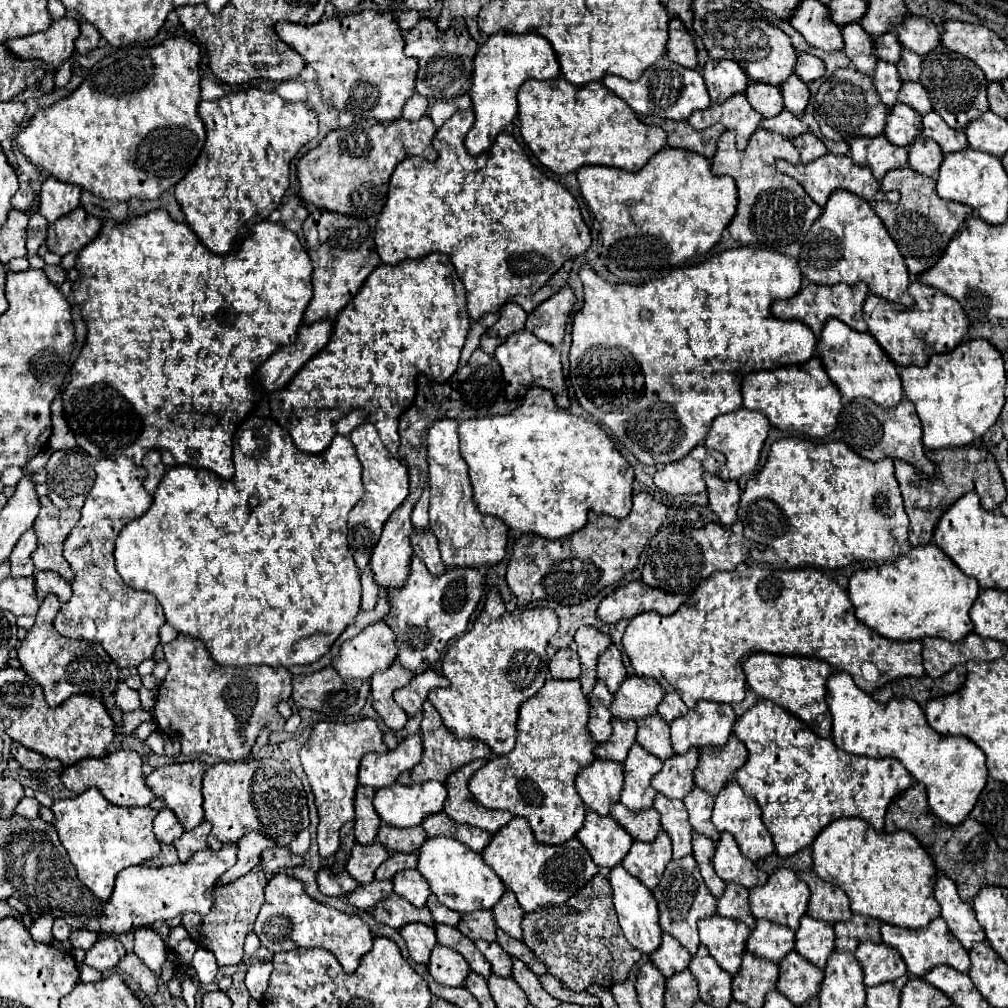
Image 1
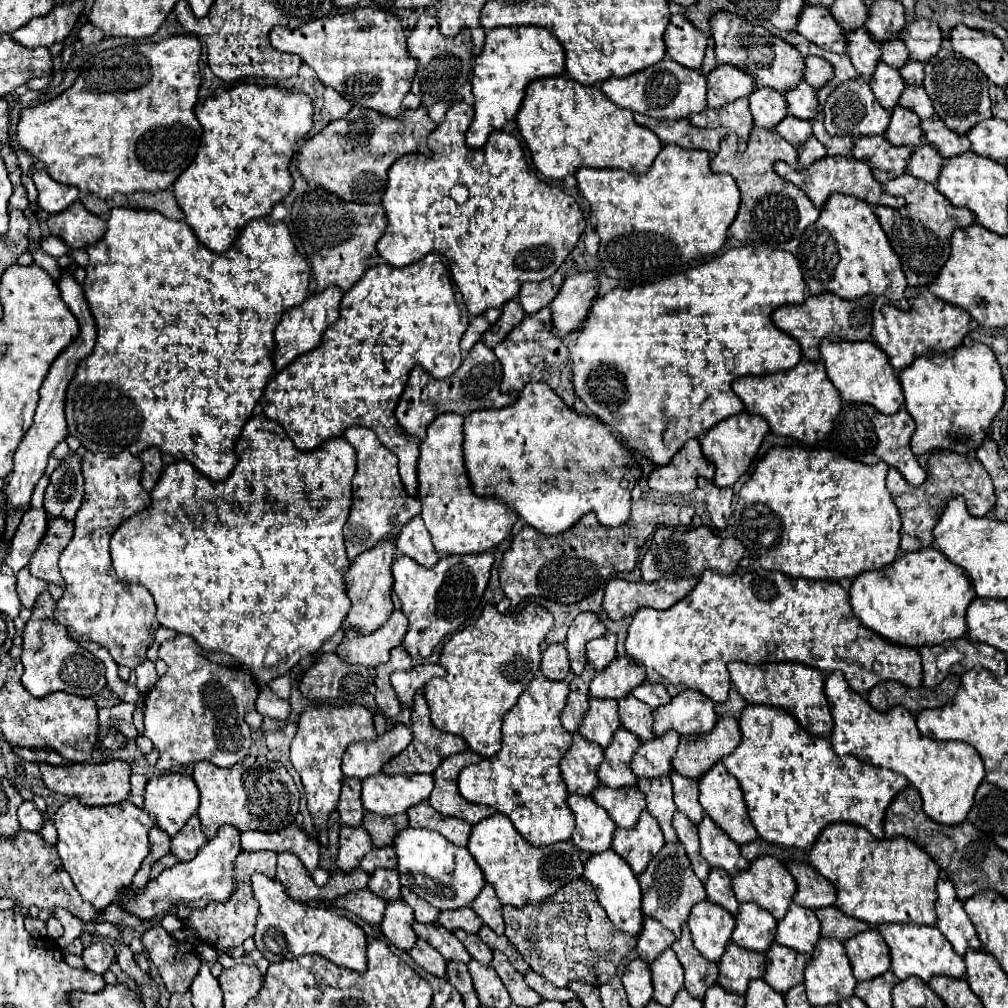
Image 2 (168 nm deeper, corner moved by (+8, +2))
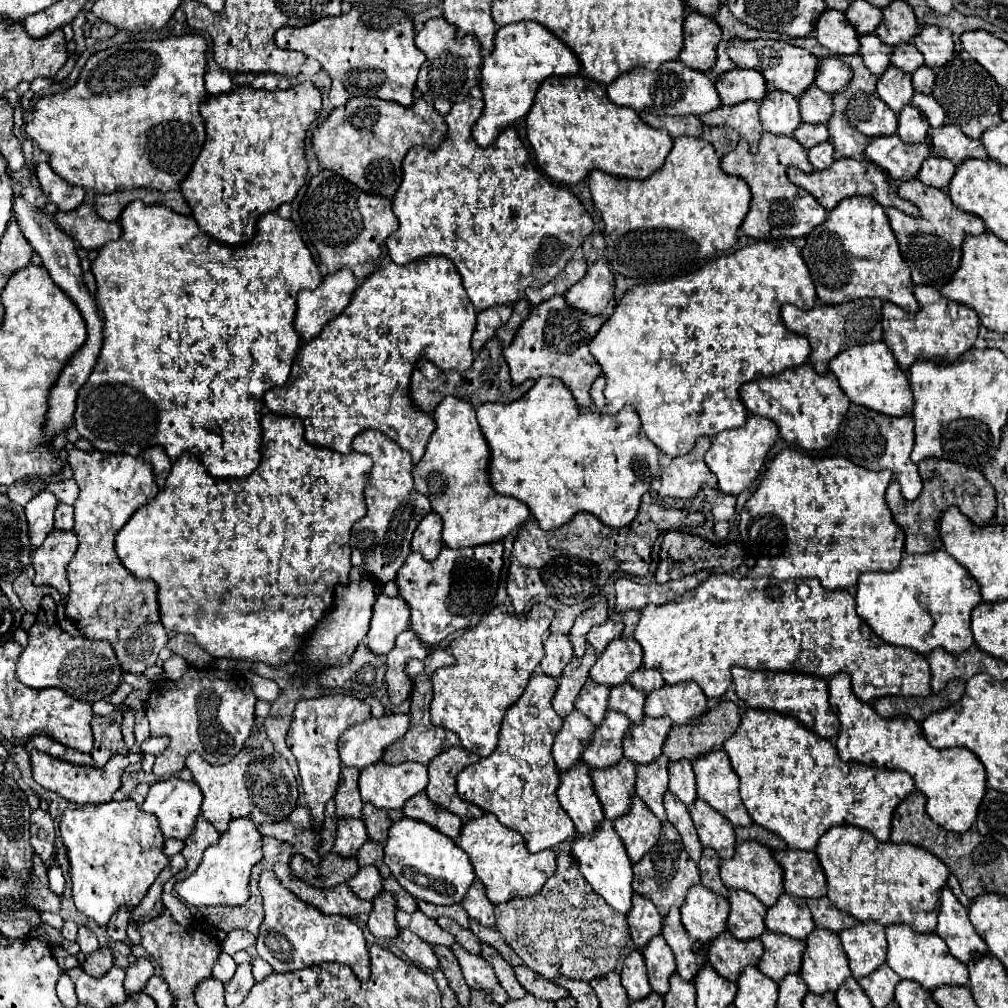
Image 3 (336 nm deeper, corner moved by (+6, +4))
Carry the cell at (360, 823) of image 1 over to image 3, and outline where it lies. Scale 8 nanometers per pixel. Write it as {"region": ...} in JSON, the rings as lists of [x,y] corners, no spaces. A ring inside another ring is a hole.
{"region":[[[342,768],[340,772],[340,784],[336,790],[336,814],[344,818],[360,818],[362,816],[362,798],[358,790],[358,774],[356,768]]]}

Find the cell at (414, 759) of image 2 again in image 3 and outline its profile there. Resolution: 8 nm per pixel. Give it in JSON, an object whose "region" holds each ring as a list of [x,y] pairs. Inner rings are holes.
{"region":[[[418,674],[414,678],[414,688],[412,688],[412,698],[410,698],[410,728],[408,732],[402,736],[402,740],[394,742],[388,750],[386,750],[386,760],[390,764],[400,764],[404,760],[414,760],[420,764],[428,764],[428,760],[432,760],[436,754],[444,752],[444,748],[452,748],[458,746],[460,740],[454,732],[446,730],[446,728],[438,728],[430,722],[430,700],[432,700],[432,682],[430,676],[426,674]]]}

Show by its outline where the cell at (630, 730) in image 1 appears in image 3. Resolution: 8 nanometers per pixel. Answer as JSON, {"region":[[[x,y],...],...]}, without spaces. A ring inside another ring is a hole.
{"region":[[[586,680],[582,686],[578,698],[576,698],[576,708],[594,724],[598,726],[606,714],[608,708],[608,694],[610,686],[604,684],[594,684],[594,680]]]}

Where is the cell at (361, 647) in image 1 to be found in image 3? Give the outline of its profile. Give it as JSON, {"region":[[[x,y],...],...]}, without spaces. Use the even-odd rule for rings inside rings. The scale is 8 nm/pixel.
{"region":[[[380,594],[374,604],[372,628],[366,634],[368,648],[378,656],[386,656],[392,650],[396,636],[408,628],[408,620],[410,612],[400,596],[390,598]]]}

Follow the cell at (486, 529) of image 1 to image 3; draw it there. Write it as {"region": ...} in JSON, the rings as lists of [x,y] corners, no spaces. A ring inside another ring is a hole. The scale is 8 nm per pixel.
{"region":[[[448,396],[448,400],[440,402],[434,416],[436,430],[426,446],[426,454],[412,468],[412,478],[416,490],[424,494],[430,500],[432,510],[442,516],[444,544],[448,548],[466,548],[502,540],[526,522],[530,510],[516,498],[494,492],[488,476],[490,448],[478,426],[476,410],[472,404]]]}

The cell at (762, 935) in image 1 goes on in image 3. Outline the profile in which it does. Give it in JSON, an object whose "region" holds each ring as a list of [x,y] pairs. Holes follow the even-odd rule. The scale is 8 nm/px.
{"region":[[[730,890],[728,902],[730,902],[728,932],[734,934],[738,940],[760,938],[760,934],[766,930],[764,924],[766,906],[760,904],[756,896],[744,890]]]}

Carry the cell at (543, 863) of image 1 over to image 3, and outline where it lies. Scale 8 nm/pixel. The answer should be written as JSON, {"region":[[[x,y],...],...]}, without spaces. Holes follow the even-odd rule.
{"region":[[[492,814],[468,820],[462,826],[460,836],[456,838],[456,846],[470,856],[474,874],[484,884],[486,896],[492,904],[508,902],[512,898],[528,898],[540,892],[544,882],[556,870],[556,854],[552,850],[544,850],[538,854],[528,852],[524,846],[524,838],[518,832],[500,824],[498,818]]]}

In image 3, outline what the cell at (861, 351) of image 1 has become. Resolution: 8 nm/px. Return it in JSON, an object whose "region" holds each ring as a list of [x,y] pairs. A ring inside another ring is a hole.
{"region":[[[884,342],[854,346],[854,348],[848,348],[846,352],[840,352],[830,362],[830,372],[834,372],[834,376],[840,382],[840,388],[854,404],[872,408],[886,416],[910,416],[912,414],[914,396],[910,390],[910,382],[906,374],[900,370],[900,366],[896,364],[890,348]]]}

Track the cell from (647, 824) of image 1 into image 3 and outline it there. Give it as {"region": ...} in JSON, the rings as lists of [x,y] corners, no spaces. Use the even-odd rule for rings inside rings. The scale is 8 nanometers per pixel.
{"region":[[[622,758],[610,768],[594,768],[590,776],[594,780],[594,790],[602,804],[604,816],[608,820],[624,816],[630,810],[630,798],[634,794],[636,764]]]}

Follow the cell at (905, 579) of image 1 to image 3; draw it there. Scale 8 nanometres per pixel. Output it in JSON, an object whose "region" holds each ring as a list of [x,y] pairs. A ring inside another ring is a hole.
{"region":[[[948,552],[906,554],[894,572],[864,572],[858,580],[858,616],[876,636],[928,656],[934,648],[960,654],[974,644],[970,612],[982,602],[978,584]]]}

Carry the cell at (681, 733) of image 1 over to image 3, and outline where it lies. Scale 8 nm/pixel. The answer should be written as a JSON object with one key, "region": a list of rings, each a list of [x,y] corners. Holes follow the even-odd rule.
{"region":[[[680,682],[646,694],[646,716],[668,716],[674,724],[686,724],[690,718],[706,712],[708,700],[696,682]]]}

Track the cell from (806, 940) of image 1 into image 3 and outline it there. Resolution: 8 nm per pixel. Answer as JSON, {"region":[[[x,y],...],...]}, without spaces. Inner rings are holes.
{"region":[[[782,892],[780,900],[776,900],[776,904],[766,910],[766,928],[796,940],[806,940],[808,932],[814,930],[814,920],[806,900]]]}

